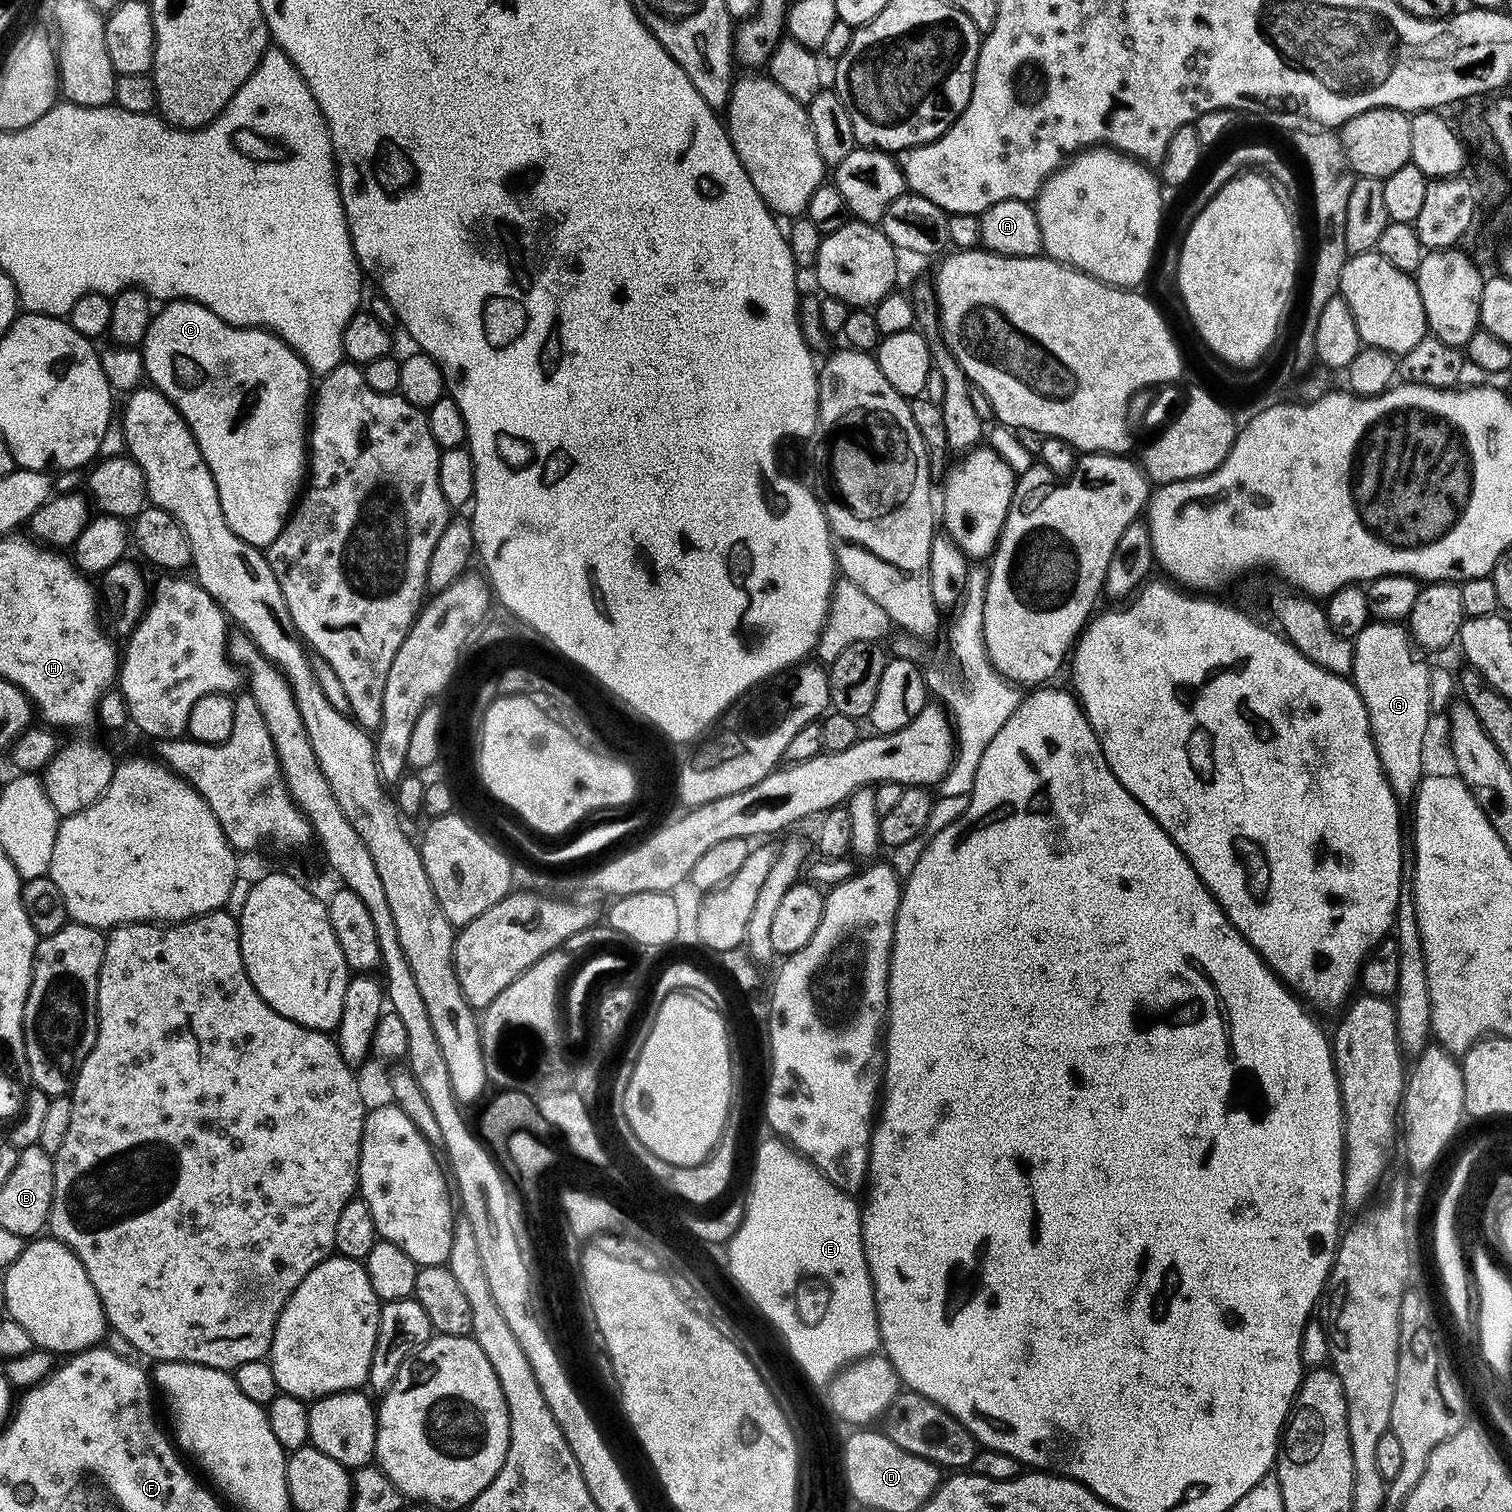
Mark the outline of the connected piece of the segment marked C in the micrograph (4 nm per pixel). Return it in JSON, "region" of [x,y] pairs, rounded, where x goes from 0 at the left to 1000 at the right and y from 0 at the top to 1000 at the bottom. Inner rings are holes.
{"region":[[[112,198],[108,202],[108,204],[101,208],[99,216],[97,218],[97,224],[94,228],[95,233],[95,247],[97,253],[104,257],[108,263],[112,265],[120,274],[120,276],[124,280],[125,284],[128,287],[131,292],[131,298],[134,298],[134,303],[136,308],[139,308],[139,313],[144,321],[144,329],[147,332],[147,340],[163,359],[167,360],[169,362],[177,363],[177,360],[184,356],[184,353],[188,349],[188,345],[190,343],[200,323],[200,318],[202,315],[202,284],[205,280],[205,263],[208,259],[208,249],[204,246],[202,239],[194,231],[185,222],[182,222],[179,218],[174,217],[156,217],[154,214],[150,214],[147,210],[144,210],[136,202],[128,200],[128,198]]]}

